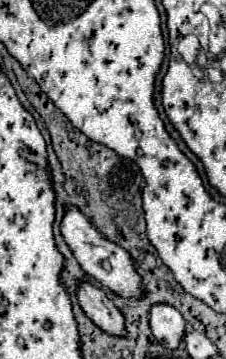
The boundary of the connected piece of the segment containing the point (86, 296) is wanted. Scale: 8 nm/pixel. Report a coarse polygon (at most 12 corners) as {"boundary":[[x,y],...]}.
{"boundary":[[78,288],[86,316],[106,334],[126,334],[122,312],[100,288]]}

